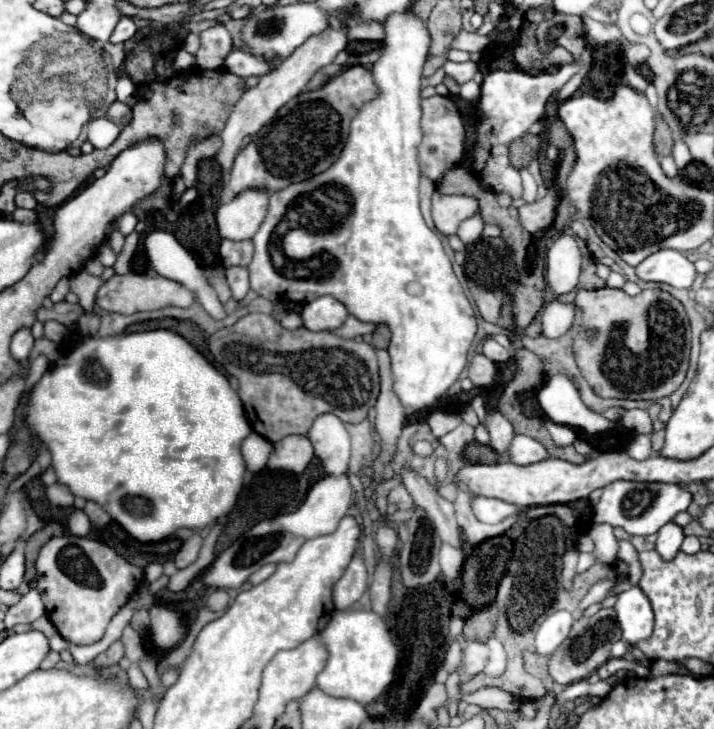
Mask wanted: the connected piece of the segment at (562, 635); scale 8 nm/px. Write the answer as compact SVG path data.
M560 610L560 612L554 612L552 616L548 616L536 632L536 640L534 640L536 654L548 658L568 638L572 624L574 624L572 612Z

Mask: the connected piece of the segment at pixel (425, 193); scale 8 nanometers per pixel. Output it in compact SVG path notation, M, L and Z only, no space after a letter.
M426 176L420 178L420 206L422 206L422 216L424 216L424 220L430 226L434 226L432 218L430 218L430 198L432 198L434 188L436 188L436 184L430 178L426 178Z

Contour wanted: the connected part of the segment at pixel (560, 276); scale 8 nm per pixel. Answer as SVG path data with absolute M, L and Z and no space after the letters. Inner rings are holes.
M562 234L546 254L546 286L560 296L572 292L580 276L580 248L574 236Z

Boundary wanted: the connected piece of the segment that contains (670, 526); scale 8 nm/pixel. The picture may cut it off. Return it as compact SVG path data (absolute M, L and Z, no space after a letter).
M668 522L668 524L664 524L664 526L658 530L656 552L658 552L664 560L672 560L672 558L680 552L682 540L684 540L682 528L680 528L678 524L674 524L674 522Z

